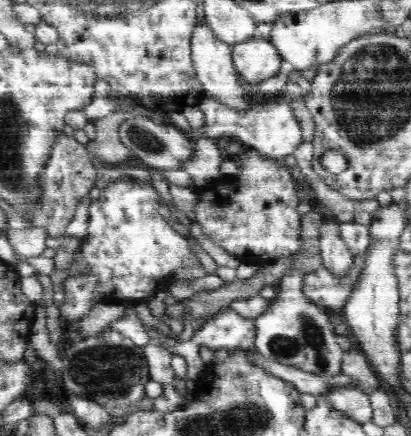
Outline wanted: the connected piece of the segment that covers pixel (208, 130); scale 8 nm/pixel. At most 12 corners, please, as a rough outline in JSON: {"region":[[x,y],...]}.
{"region":[[205,95],[189,141],[233,137],[280,163],[303,141],[289,98],[239,113]]}

